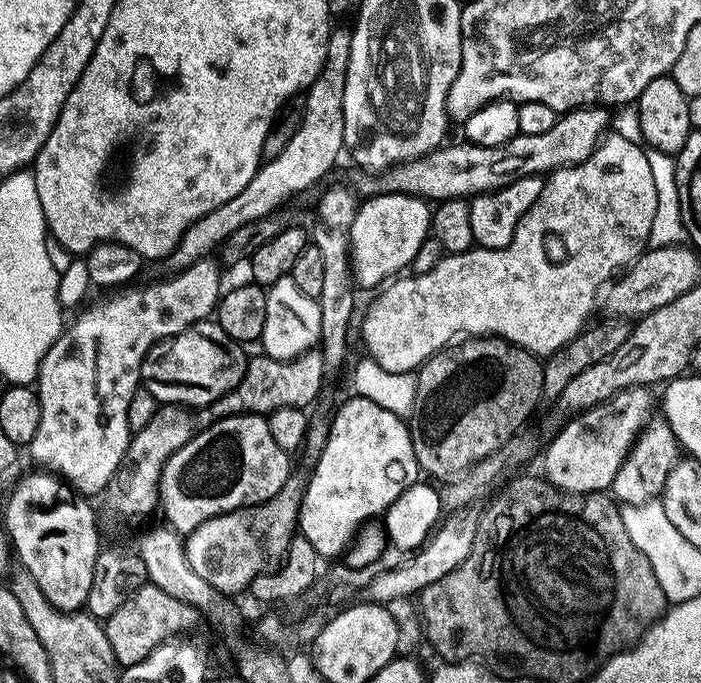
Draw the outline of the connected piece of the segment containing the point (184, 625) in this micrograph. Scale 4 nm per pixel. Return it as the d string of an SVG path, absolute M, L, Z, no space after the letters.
M147 583L108 619L103 621L104 633L114 650L117 665L140 664L147 656L151 657L156 649L169 643L168 636L180 636L191 624L201 623L200 611L194 606L170 597L158 586Z

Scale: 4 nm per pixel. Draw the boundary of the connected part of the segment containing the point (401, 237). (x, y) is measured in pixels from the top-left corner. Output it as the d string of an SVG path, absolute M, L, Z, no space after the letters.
M384 190L381 196L372 196L365 204L363 201L348 231L353 281L359 287L361 284L364 288L379 289L385 282L399 277L414 262L418 246L429 239L431 226L432 208L429 201L421 197L399 190Z

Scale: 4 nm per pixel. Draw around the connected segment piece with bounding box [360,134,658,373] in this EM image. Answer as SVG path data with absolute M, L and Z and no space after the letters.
M605 135L581 164L569 164L567 167L558 168L544 180L542 190L538 194L538 200L530 206L530 210L526 210L526 214L520 219L514 230L512 241L505 248L473 246L467 252L444 254L441 255L439 262L433 268L426 270L426 274L418 274L417 276L404 274L393 279L379 293L381 296L369 306L368 313L365 314L364 321L360 324L360 336L364 339L365 346L368 347L367 355L376 360L378 366L382 366L382 370L415 373L420 365L425 364L440 349L447 348L461 334L467 334L469 337L501 336L503 340L509 340L512 344L522 346L526 351L541 358L547 358L557 352L559 348L566 347L589 323L588 315L592 312L592 299L595 296L597 299L605 281L613 274L627 269L629 265L639 260L645 249L649 247L650 230L654 226L654 210L658 210L658 190L654 190L654 174L650 174L647 151L639 143L636 145L634 141L627 140L624 136L612 135Z

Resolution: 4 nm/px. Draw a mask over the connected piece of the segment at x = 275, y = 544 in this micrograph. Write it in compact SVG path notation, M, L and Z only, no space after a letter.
M290 478L274 498L237 508L234 512L224 512L187 533L183 541L185 556L194 573L220 592L237 594L243 588L245 591L257 576L283 557L292 537L297 535L305 487L303 479Z

